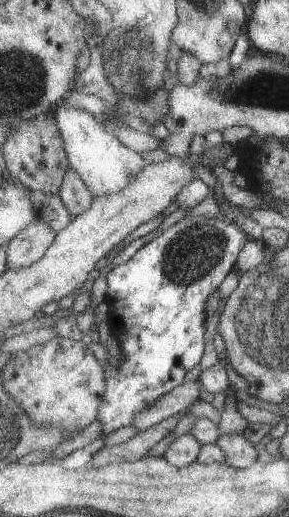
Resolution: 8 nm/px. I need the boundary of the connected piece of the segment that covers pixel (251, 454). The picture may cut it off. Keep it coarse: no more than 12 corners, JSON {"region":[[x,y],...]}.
{"region":[[243,434],[221,435],[228,466],[248,469],[260,458]]}

